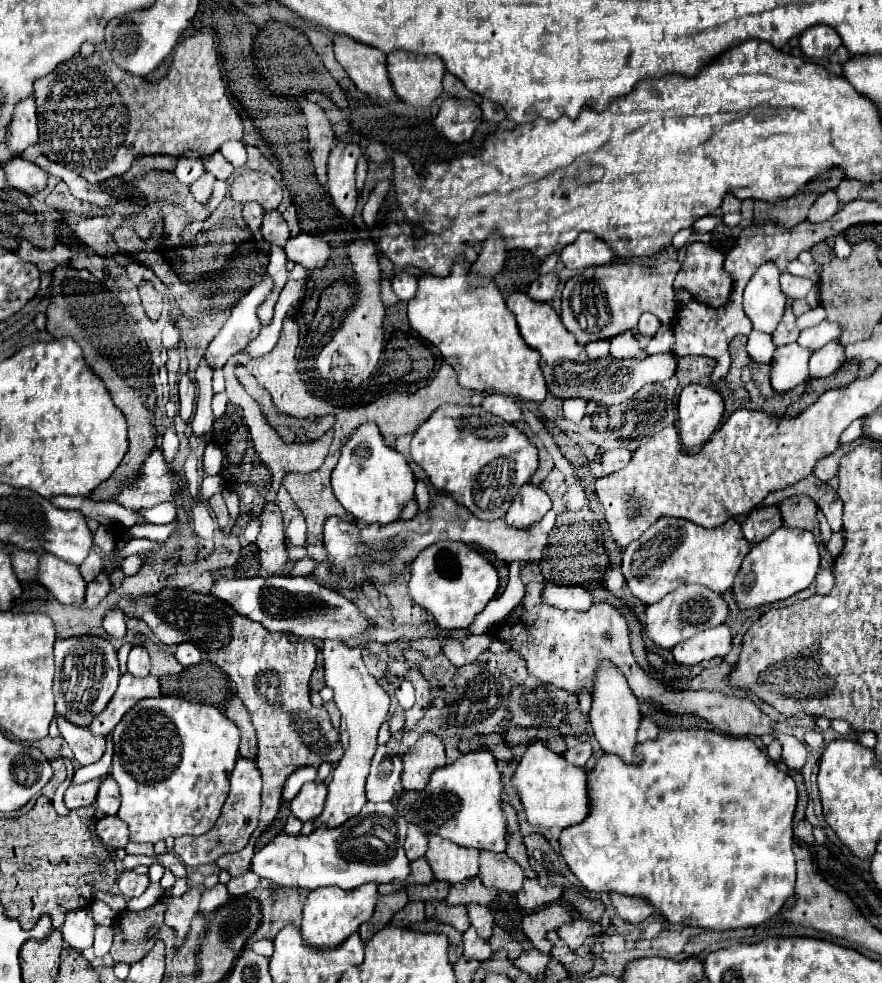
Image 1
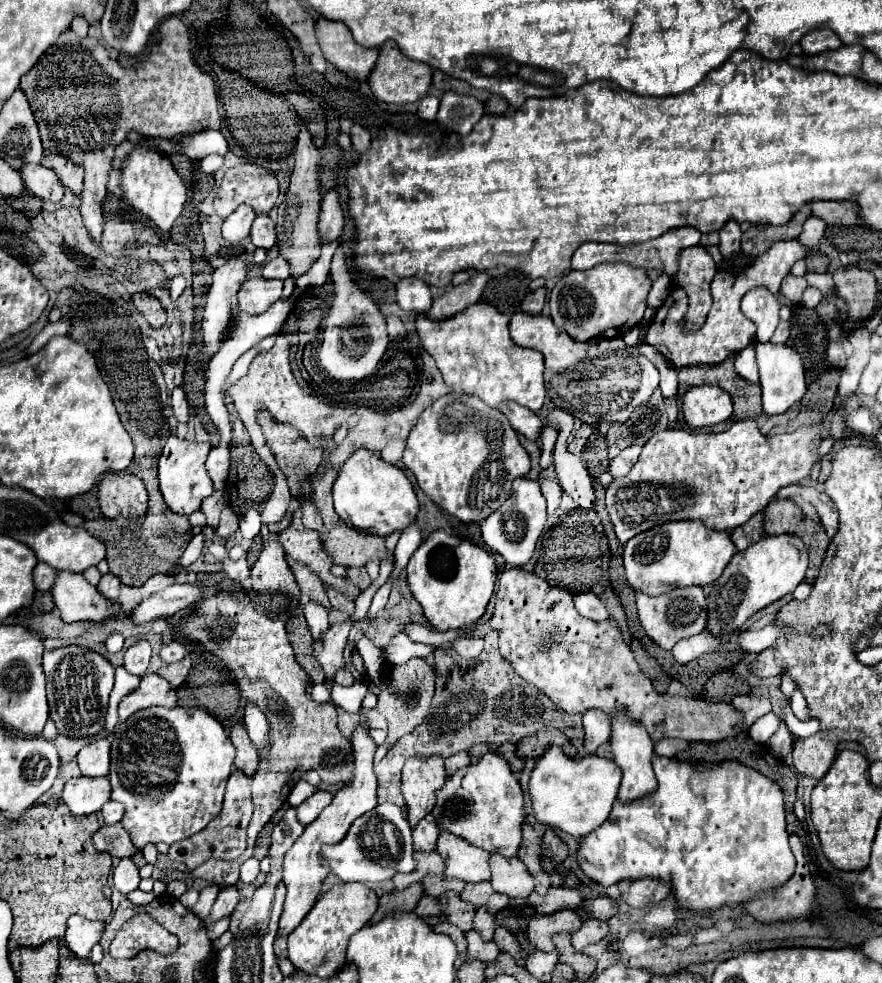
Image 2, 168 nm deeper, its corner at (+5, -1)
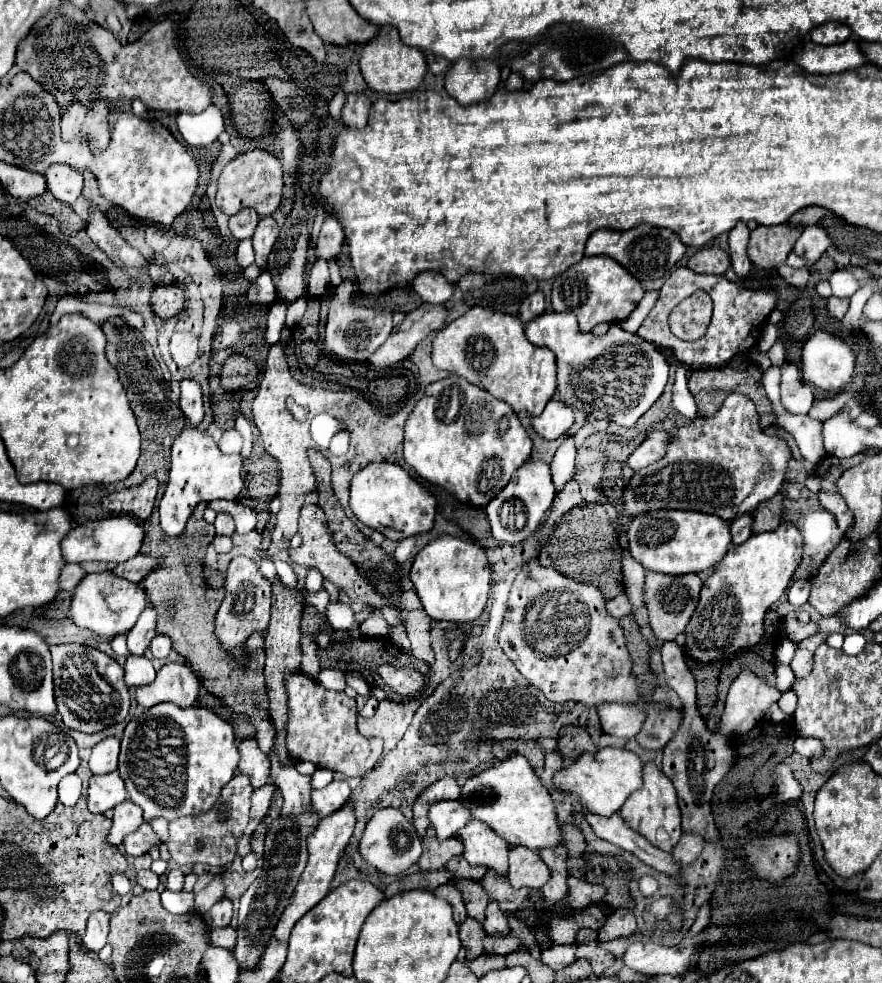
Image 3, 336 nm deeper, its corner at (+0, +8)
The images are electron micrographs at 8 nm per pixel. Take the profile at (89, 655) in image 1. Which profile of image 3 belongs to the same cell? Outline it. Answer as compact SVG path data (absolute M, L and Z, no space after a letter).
M56 645L50 647L54 663L54 691L58 713L68 729L96 733L126 719L130 693L124 687L124 669L110 655L90 645Z

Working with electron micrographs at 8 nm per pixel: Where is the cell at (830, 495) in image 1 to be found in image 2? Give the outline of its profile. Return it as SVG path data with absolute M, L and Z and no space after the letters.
M797 484L781 488L779 494L777 494L777 498L791 498L793 494L801 494L803 500L807 500L807 502L811 502L815 506L815 510L817 510L817 514L821 518L821 524L827 530L827 536L833 538L835 532L837 532L837 528L839 528L837 510L835 510L833 500L825 492L821 492L819 488L813 488L813 486L805 488L805 486L797 486Z

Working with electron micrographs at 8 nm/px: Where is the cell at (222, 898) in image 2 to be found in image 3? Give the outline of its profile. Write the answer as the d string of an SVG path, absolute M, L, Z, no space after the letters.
M228 897L220 899L214 907L210 907L210 911L204 915L204 919L206 919L208 927L230 925L230 919L232 919L232 901Z

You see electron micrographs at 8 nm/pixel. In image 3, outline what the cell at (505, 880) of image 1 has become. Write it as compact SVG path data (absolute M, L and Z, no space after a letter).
M512 847L508 855L510 867L508 867L508 879L514 889L528 887L528 889L538 889L542 887L548 877L550 869L546 863L540 859L536 851L530 851L528 847Z

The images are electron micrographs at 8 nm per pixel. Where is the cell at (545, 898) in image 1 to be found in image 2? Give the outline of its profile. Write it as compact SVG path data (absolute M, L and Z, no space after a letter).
M551 888L549 894L547 894L547 904L543 906L535 906L535 910L539 914L553 914L553 912L559 912L559 910L565 910L565 908L579 908L581 904L585 902L585 896L583 892L575 890L575 888Z

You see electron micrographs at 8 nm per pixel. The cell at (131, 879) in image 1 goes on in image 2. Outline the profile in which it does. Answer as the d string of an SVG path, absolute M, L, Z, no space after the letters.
M123 858L117 868L113 870L113 886L117 890L121 890L123 894L129 894L133 890L137 890L139 886L139 868L135 866L135 862L131 858Z

